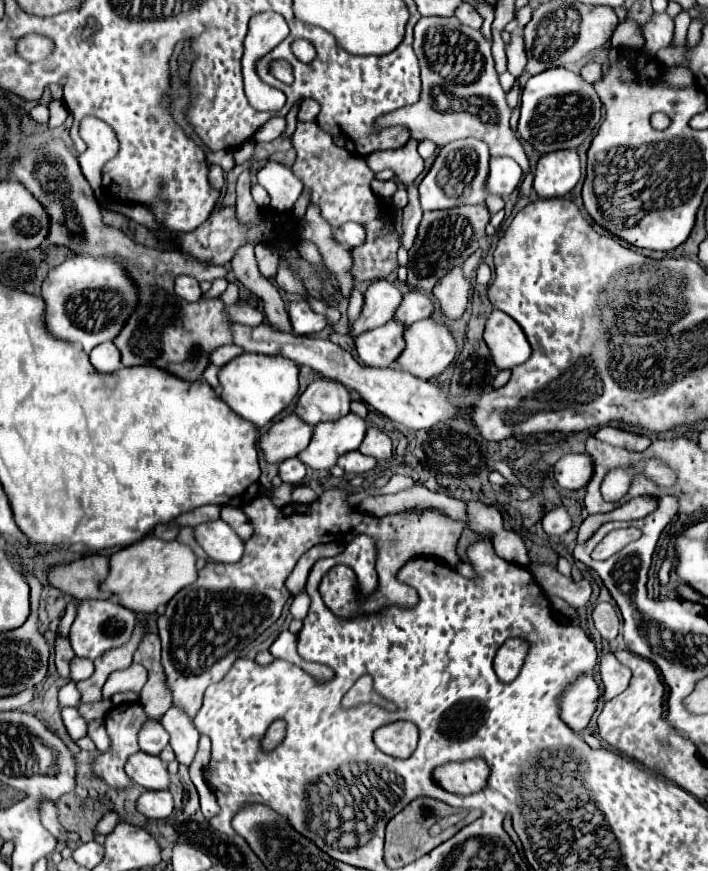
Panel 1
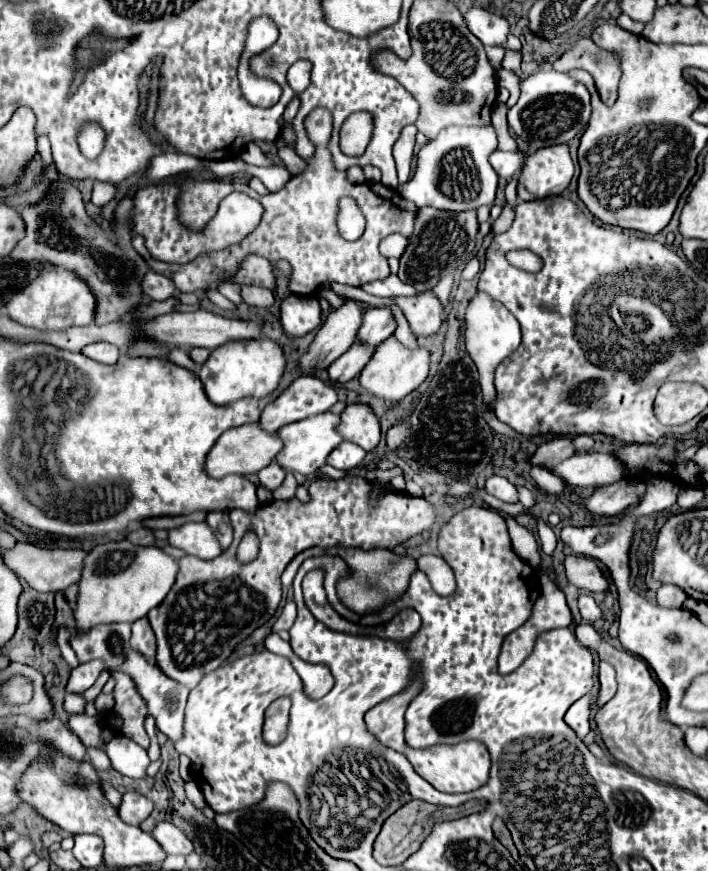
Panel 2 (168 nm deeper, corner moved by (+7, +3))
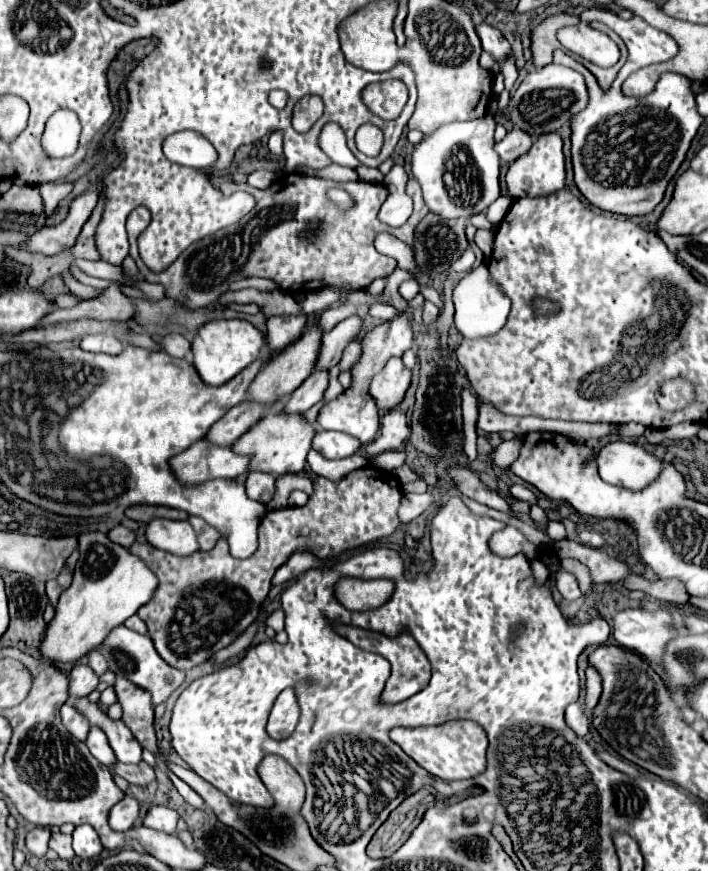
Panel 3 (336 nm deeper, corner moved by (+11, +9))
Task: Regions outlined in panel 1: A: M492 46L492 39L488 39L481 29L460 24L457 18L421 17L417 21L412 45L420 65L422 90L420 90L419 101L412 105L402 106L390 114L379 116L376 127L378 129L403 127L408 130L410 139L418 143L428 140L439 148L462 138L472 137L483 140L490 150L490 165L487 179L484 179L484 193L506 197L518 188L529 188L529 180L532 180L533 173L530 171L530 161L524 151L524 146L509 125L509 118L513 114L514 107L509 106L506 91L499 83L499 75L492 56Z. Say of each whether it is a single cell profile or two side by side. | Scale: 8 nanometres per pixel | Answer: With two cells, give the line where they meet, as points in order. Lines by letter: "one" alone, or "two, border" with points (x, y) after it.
A: two, border (490, 157), (508, 156), (522, 169), (523, 178), (519, 187)

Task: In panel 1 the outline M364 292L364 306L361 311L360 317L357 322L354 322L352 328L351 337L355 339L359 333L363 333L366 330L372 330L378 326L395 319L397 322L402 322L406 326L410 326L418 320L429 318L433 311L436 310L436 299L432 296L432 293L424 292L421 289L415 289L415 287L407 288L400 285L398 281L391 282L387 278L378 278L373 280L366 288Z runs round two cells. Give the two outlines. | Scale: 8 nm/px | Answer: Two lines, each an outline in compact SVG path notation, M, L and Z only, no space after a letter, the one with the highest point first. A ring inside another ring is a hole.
M387 278L373 280L364 292L364 306L357 322L354 322L351 337L372 330L394 319L395 311L401 306L405 293L404 286L398 281Z
M415 287L407 288L401 306L395 311L394 319L406 326L410 326L418 320L429 318L433 311L436 310L436 306L436 299L434 299L432 293L415 289Z

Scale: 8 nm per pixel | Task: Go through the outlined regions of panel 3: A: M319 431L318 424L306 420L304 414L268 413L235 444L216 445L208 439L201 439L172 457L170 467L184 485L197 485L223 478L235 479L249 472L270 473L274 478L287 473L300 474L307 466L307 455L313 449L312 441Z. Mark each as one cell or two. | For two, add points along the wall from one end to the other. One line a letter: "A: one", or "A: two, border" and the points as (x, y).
A: two, border (233, 444), (232, 447), (238, 453), (248, 454), (251, 457), (248, 462), (249, 471)

